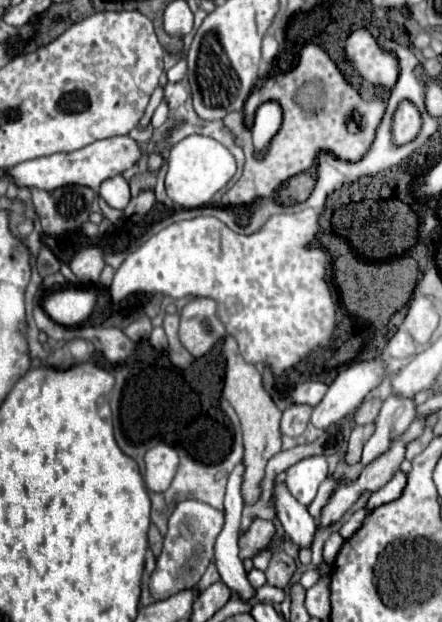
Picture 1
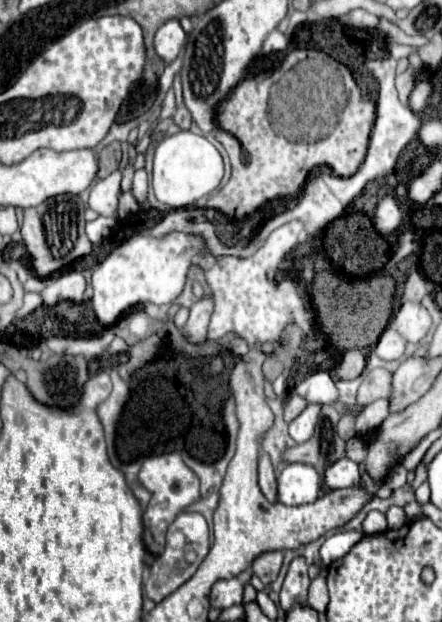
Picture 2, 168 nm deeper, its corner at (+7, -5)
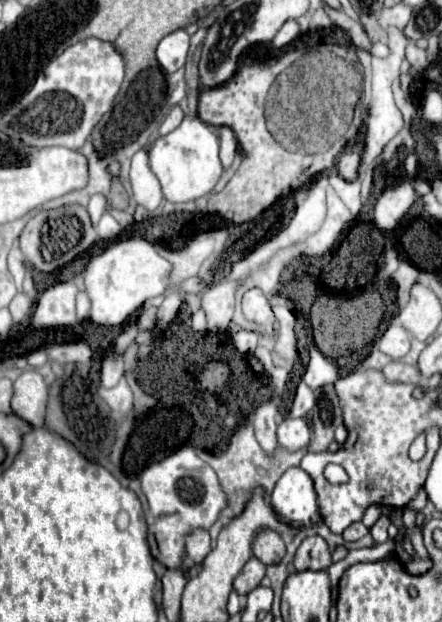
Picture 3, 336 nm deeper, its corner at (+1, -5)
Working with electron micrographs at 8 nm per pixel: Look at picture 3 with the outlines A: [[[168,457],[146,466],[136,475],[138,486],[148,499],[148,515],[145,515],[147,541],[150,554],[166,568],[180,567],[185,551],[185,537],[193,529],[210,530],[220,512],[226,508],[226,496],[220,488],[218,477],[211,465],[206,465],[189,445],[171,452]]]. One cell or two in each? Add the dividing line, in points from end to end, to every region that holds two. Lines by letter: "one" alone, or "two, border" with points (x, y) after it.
A: one

